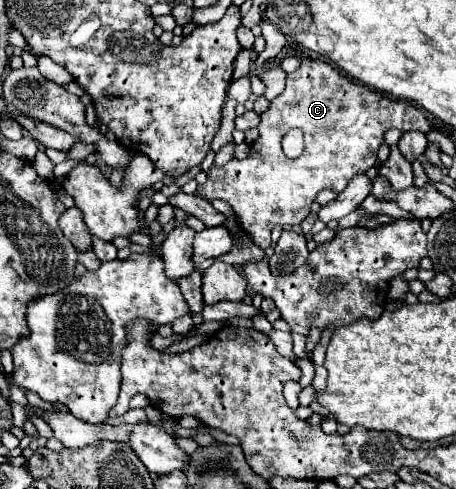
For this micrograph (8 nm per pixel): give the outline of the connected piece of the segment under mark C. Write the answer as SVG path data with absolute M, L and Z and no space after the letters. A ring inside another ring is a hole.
M305 56L299 60L301 66L287 74L285 90L261 114L257 126L259 138L251 144L251 154L245 160L232 158L221 168L211 168L207 172L207 184L197 188L197 194L207 200L221 198L231 204L243 230L263 250L271 244L271 228L275 224L295 226L309 216L317 192L333 190L339 194L355 174L369 170L391 128L399 128L401 132L419 130L425 134L433 130L423 112L409 102L387 98L343 76L321 58ZM291 128L303 130L305 148L309 148L309 152L303 152L295 160L281 152L281 138Z

